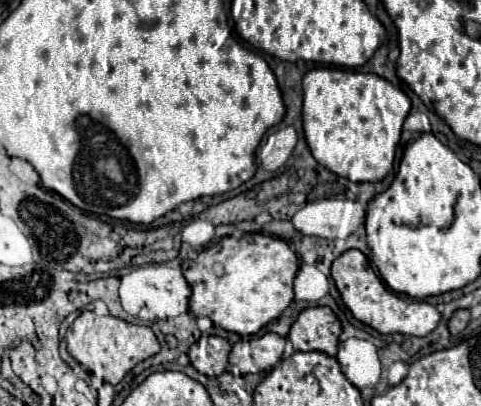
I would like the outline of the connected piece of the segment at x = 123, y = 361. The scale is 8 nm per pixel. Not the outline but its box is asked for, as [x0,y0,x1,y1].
[66,309,160,383]

